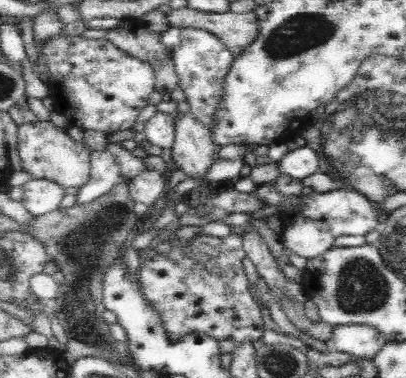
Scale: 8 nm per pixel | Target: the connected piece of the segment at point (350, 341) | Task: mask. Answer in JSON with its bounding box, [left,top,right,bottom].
[330,324,387,359]

